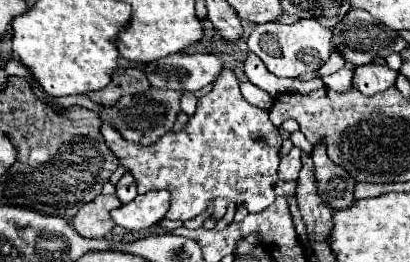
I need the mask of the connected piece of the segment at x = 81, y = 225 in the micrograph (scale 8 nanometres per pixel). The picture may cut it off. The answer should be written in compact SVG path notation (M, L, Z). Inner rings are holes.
M100 194L80 208L80 212L72 218L72 226L82 238L102 238L116 226L110 212L120 206L122 202L114 194Z

